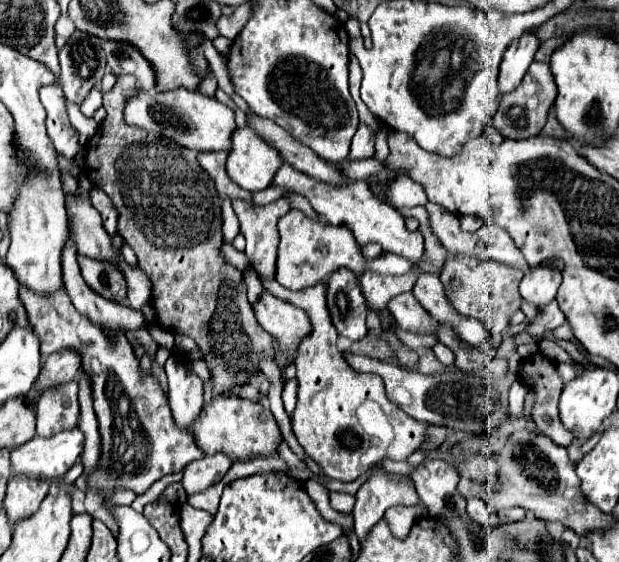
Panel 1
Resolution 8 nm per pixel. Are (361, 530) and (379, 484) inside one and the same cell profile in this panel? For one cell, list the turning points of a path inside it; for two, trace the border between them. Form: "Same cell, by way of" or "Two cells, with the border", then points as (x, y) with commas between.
Same cell, by way of (382, 505)

